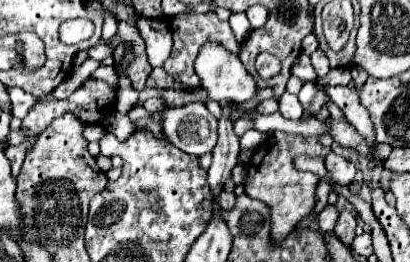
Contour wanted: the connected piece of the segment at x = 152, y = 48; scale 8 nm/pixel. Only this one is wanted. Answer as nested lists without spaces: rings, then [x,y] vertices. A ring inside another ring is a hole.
[[[138,17],[138,21],[136,21],[136,27],[140,29],[140,35],[146,41],[146,53],[148,53],[152,67],[162,67],[164,61],[172,53],[172,33],[170,33],[170,29],[158,31],[150,25],[152,25],[152,19],[148,19],[148,17]]]

